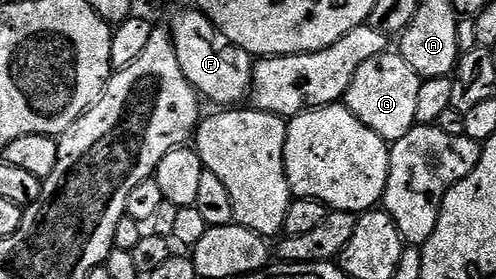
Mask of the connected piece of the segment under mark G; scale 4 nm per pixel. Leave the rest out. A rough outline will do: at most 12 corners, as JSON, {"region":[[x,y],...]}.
{"region":[[401,53],[360,64],[344,104],[387,144],[416,125]]}

